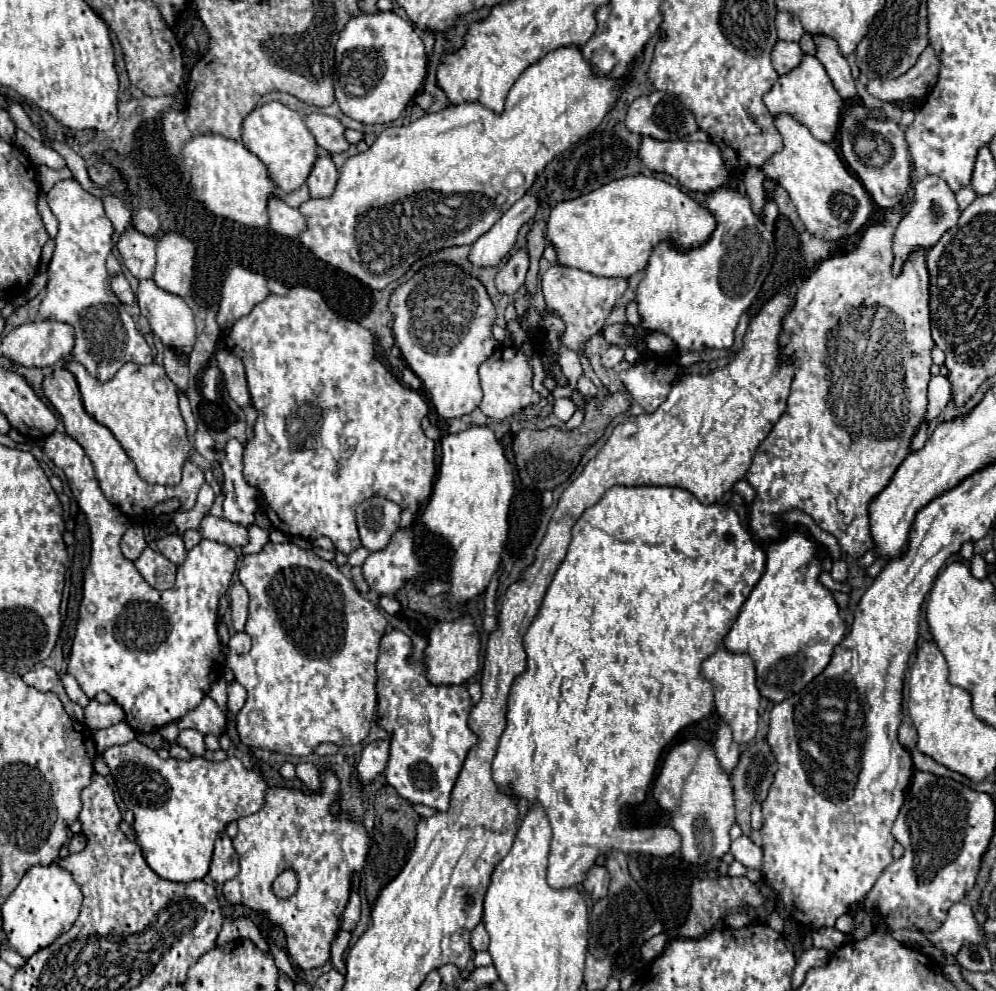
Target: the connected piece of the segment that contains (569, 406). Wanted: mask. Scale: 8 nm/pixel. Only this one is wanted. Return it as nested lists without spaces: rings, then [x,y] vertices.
[[[555,399],[555,405],[553,405],[553,413],[561,419],[561,421],[569,421],[571,415],[575,413],[575,405],[571,399]]]

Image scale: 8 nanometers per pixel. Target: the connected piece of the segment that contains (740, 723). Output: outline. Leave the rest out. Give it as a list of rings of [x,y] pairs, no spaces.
[[[719,647],[709,659],[701,665],[701,675],[713,685],[715,711],[731,727],[735,743],[751,743],[757,733],[757,709],[759,709],[759,689],[755,685],[755,667],[749,655],[727,653],[725,647]]]

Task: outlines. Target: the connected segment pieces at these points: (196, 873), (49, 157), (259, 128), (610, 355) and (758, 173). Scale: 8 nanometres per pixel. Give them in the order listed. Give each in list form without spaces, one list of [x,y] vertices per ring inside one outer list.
[[[137,739],[109,747],[103,759],[111,769],[123,803],[135,813],[133,827],[145,861],[167,881],[203,879],[209,873],[215,839],[225,831],[225,825],[257,813],[265,801],[267,783],[261,772],[241,767],[233,759],[161,759]]]
[[[17,129],[17,139],[15,139],[15,143],[17,143],[17,141],[21,141],[21,151],[23,151],[35,165],[47,165],[47,167],[51,167],[51,169],[63,169],[63,167],[65,167],[65,159],[63,159],[57,151],[53,151],[51,147],[47,147],[47,145],[43,145],[41,141],[33,139],[31,135],[27,135],[27,133],[21,131],[21,129]]]
[[[269,101],[261,107],[255,107],[243,119],[241,141],[253,155],[257,155],[265,163],[269,179],[283,193],[299,189],[309,177],[317,159],[317,143],[315,137],[309,133],[303,117],[279,101]]]
[[[611,345],[603,355],[601,355],[601,365],[603,367],[613,367],[623,361],[623,349],[619,345]]]
[[[747,169],[743,181],[747,187],[747,193],[751,197],[751,207],[755,209],[757,215],[761,215],[761,209],[765,205],[765,195],[763,195],[763,179],[765,173],[761,169]]]

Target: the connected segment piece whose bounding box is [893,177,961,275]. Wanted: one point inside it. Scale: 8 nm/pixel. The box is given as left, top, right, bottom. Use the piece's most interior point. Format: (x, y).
(933, 210)

